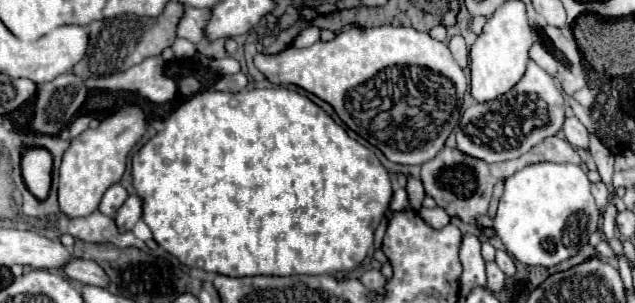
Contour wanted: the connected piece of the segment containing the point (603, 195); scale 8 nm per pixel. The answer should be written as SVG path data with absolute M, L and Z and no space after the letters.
M599 181L599 183L593 183L593 197L595 197L595 201L597 201L597 205L599 205L599 211L605 211L605 207L607 207L607 185L603 183L603 181Z

